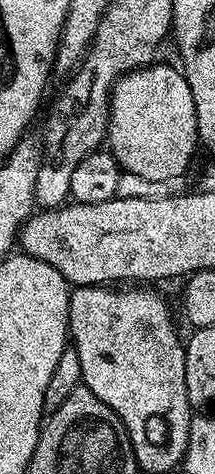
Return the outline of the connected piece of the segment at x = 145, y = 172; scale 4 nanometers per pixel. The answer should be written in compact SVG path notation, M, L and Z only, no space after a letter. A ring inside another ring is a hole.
M162 62L154 63L148 68L136 68L133 72L128 72L126 76L118 76L113 83L113 93L109 95L109 131L107 133L107 148L112 152L117 163L121 165L126 173L138 176L141 180L173 180L176 176L181 176L189 168L189 163L193 160L193 151L199 148L199 137L197 135L197 115L195 114L195 98L191 98L191 86L187 86L185 73L176 67L168 68Z

